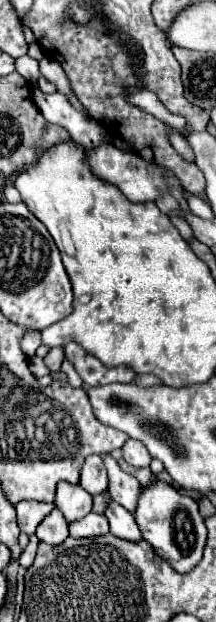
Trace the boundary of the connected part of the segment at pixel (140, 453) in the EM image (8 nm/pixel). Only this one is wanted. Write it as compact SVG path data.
M127 440L125 446L121 448L121 454L123 454L123 460L129 466L135 466L135 468L149 466L149 462L151 462L151 456L149 456L147 448L141 446L141 442L137 442L137 440Z

